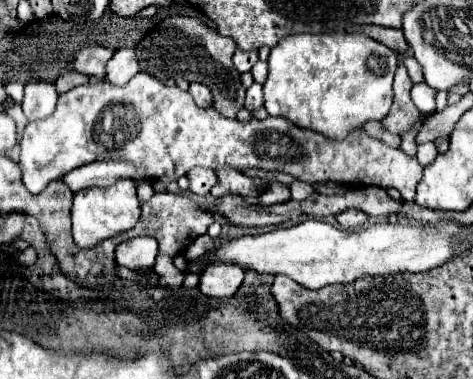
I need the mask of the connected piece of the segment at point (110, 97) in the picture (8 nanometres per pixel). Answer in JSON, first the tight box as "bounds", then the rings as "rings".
{"bounds":[20,72,422,202],"rings":[[[138,72],[128,84],[114,86],[106,80],[76,86],[66,94],[60,94],[56,112],[46,120],[28,122],[22,138],[20,138],[20,170],[22,182],[28,192],[40,194],[50,182],[60,180],[68,170],[80,168],[84,164],[96,160],[126,160],[134,162],[140,170],[148,168],[162,182],[174,182],[176,178],[184,176],[194,166],[204,166],[218,170],[220,166],[228,164],[236,170],[242,168],[260,168],[272,172],[290,174],[302,182],[316,184],[316,182],[338,182],[346,186],[380,186],[380,188],[396,188],[404,202],[414,202],[416,186],[422,178],[422,164],[416,156],[402,152],[400,148],[390,148],[378,138],[364,134],[364,130],[352,130],[344,140],[336,142],[326,138],[324,134],[298,128],[284,118],[266,118],[266,120],[250,120],[238,122],[220,116],[214,108],[198,108],[192,100],[190,92],[184,92],[176,86],[168,88],[158,82],[154,76],[146,72]]]}

